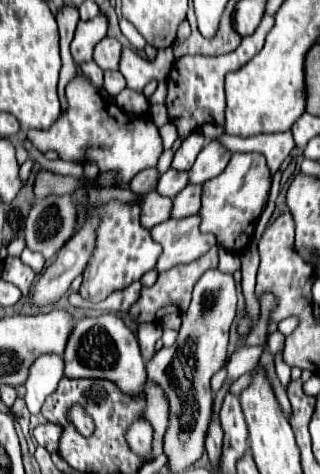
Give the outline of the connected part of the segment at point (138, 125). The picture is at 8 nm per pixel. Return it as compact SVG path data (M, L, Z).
M76 75L66 85L68 111L48 131L30 129L26 135L38 151L56 151L62 161L96 163L100 173L116 171L116 185L126 187L130 179L148 167L154 167L162 153L162 137L148 113L128 113L102 99L98 89L84 77Z

